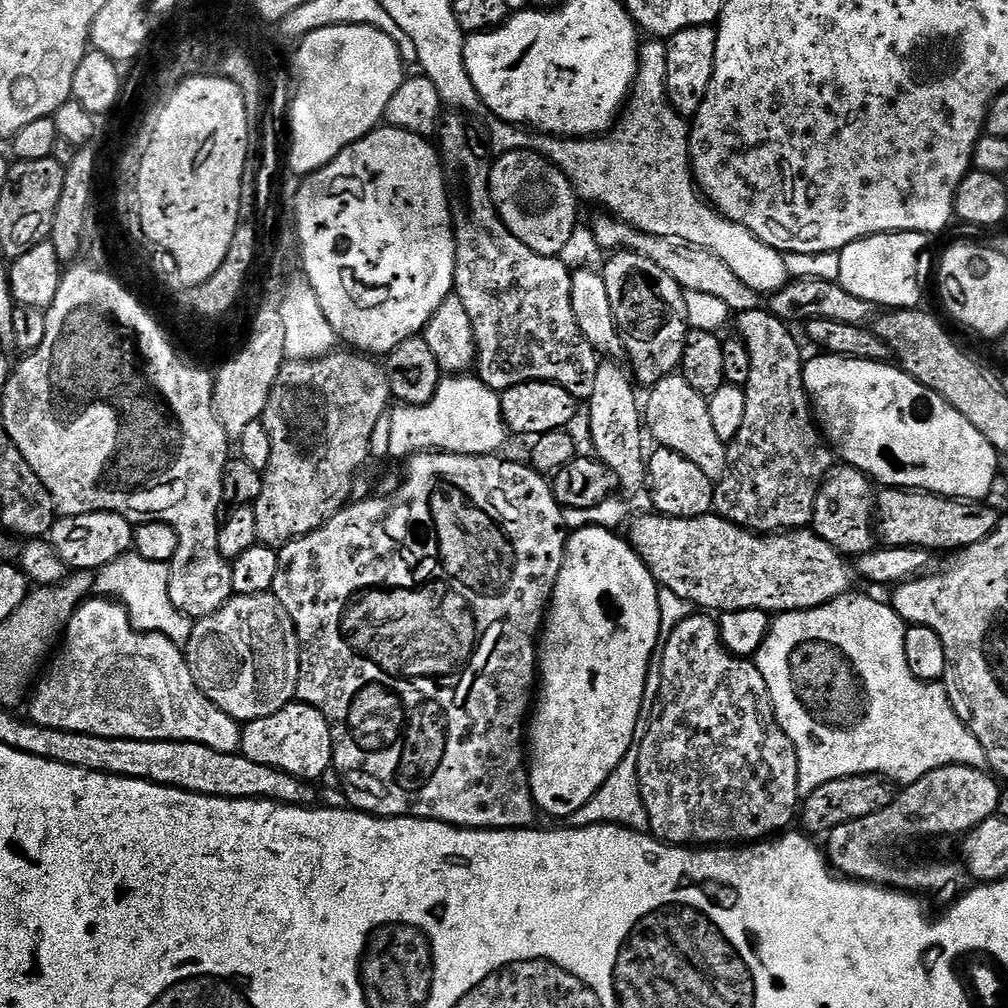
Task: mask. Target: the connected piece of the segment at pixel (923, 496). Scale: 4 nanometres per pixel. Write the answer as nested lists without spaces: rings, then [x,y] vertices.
[[[885,487],[876,492],[874,524],[879,539],[889,548],[926,548],[937,553],[955,553],[982,543],[1000,525],[1000,518],[1001,513],[995,512],[984,500],[956,500],[953,496],[906,488]]]

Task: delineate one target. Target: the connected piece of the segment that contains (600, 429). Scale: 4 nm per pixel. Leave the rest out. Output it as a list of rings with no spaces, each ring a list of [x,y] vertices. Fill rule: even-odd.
[[[601,362],[594,374],[594,394],[586,401],[588,408],[588,432],[592,435],[595,459],[601,460],[616,475],[617,485],[636,488],[646,480],[646,451],[642,431],[642,408],[636,405],[634,380],[616,362]],[[640,428],[641,432],[640,433]],[[596,451],[596,452],[595,452]]]

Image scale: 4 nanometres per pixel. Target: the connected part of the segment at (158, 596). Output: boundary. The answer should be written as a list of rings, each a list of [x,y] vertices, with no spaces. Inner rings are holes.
[[[135,554],[119,556],[114,562],[96,572],[96,592],[123,604],[132,624],[140,632],[161,632],[175,644],[187,645],[192,636],[193,617],[183,616],[170,602],[168,578],[170,568],[162,562],[150,562]]]

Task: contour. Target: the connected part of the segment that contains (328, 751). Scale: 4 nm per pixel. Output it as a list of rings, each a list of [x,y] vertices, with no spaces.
[[[293,702],[278,714],[247,721],[240,734],[240,752],[262,766],[282,770],[300,780],[316,782],[333,767],[332,731],[327,718],[309,704]]]

